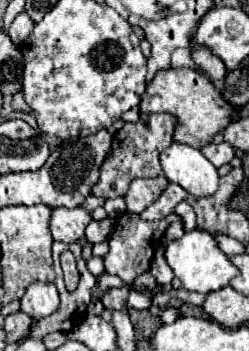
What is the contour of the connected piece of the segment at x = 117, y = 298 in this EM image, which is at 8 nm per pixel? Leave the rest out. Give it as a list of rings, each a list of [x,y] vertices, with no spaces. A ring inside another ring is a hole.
[[[123,287],[123,289],[111,289],[107,295],[103,295],[103,305],[105,305],[107,309],[113,309],[113,311],[115,311],[115,305],[117,305],[117,307],[119,307],[119,305],[123,307],[123,301],[125,301],[127,293],[129,293],[127,287]]]

